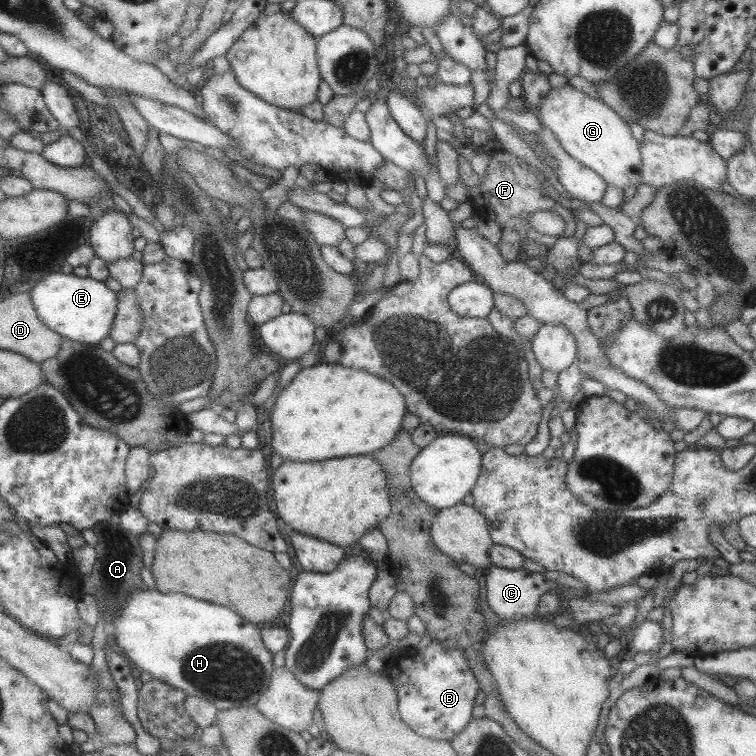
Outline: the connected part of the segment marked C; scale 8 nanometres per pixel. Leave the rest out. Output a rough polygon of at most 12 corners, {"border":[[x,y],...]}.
{"border":[[491,566],[488,606],[501,620],[536,617],[544,574]]}

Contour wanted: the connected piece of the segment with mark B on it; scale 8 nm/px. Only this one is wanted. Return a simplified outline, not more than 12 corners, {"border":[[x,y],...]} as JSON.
{"border":[[432,640],[387,663],[401,719],[454,740],[478,681],[462,648]]}

